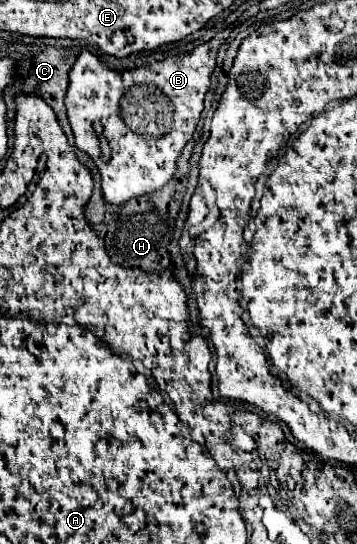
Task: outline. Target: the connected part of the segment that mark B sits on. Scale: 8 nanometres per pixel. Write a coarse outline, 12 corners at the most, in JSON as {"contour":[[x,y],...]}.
{"contour":[[218,45],[70,71],[76,147],[122,205],[172,179]]}

